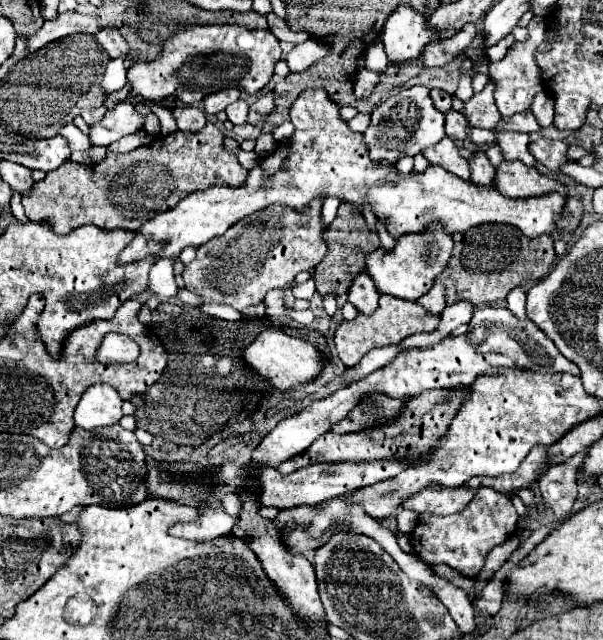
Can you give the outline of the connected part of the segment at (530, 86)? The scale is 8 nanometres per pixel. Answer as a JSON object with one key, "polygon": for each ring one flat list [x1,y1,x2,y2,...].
{"polygon":[[534,16,532,22,528,24,528,30,530,30,530,36,528,36,526,42,516,42,500,62,490,64,490,78,498,80,498,110,504,118,530,110,530,106,534,102,534,96,544,90,542,70,536,64,534,52,536,52,538,44,542,44,542,40,544,40,546,18,544,16]]}

